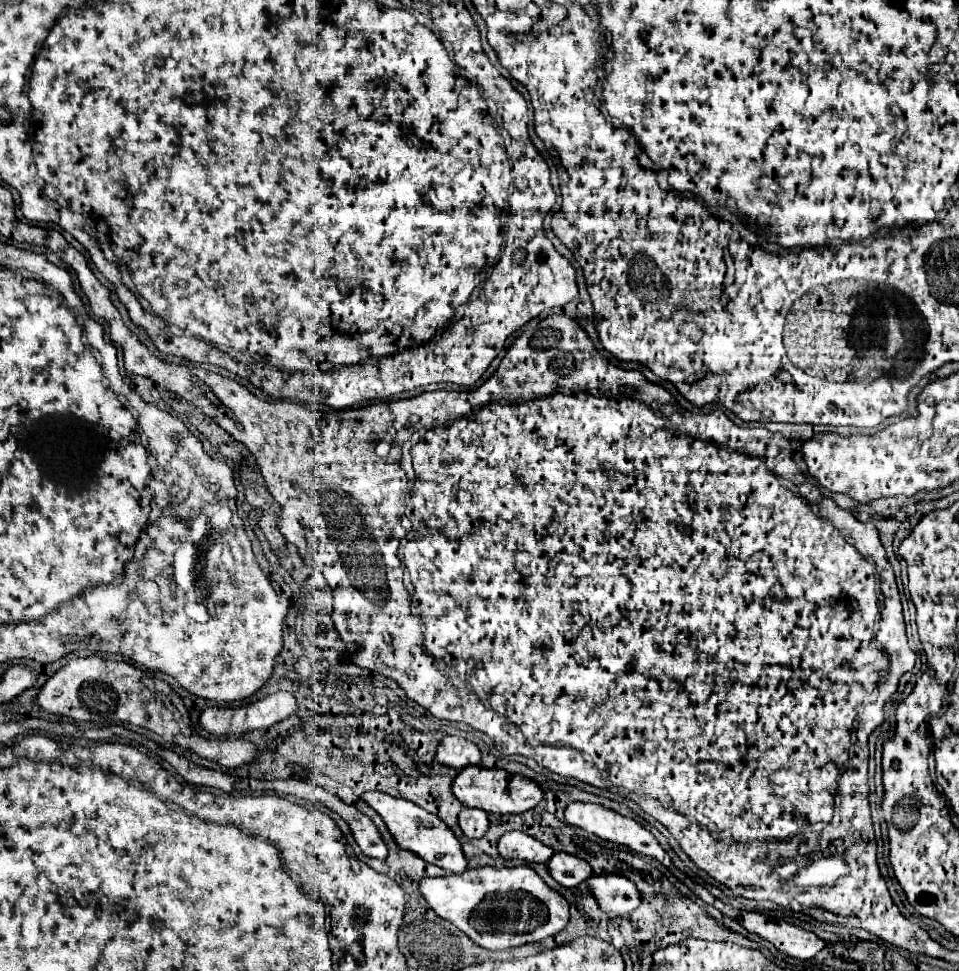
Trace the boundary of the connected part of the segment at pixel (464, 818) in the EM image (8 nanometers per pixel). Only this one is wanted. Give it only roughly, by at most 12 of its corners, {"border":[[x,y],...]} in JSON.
{"border":[[462,808],[460,828],[466,838],[482,838],[488,830],[486,812]]}

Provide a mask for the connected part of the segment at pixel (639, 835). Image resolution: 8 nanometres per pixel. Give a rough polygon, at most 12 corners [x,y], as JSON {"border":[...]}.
{"border":[[570,802],[570,826],[656,858],[680,874],[650,830],[600,804]]}

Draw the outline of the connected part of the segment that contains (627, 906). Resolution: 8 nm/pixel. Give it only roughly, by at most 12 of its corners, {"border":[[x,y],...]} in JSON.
{"border":[[620,874],[592,876],[602,912],[626,918],[642,904],[634,882]]}

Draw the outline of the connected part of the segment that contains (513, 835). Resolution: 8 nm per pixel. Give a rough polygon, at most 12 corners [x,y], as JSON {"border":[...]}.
{"border":[[524,832],[498,840],[504,860],[546,864],[554,850]]}

